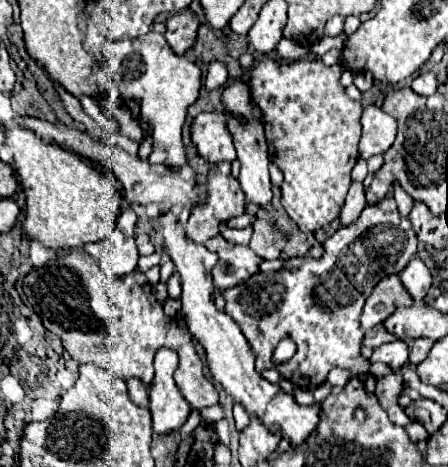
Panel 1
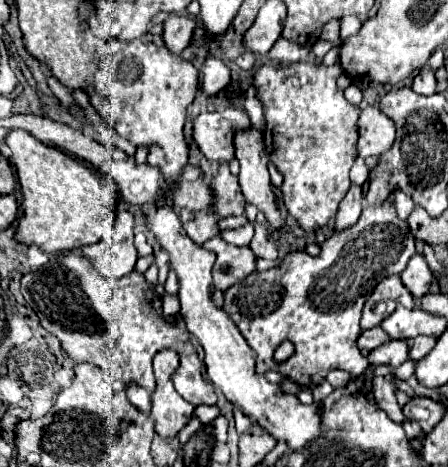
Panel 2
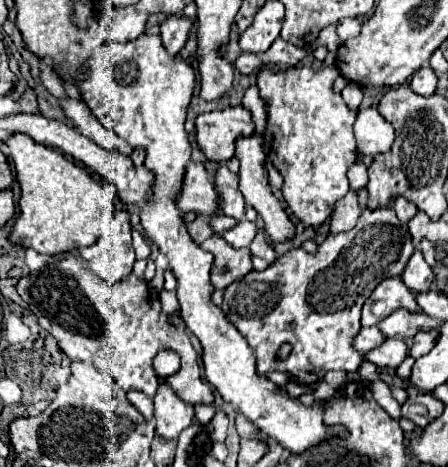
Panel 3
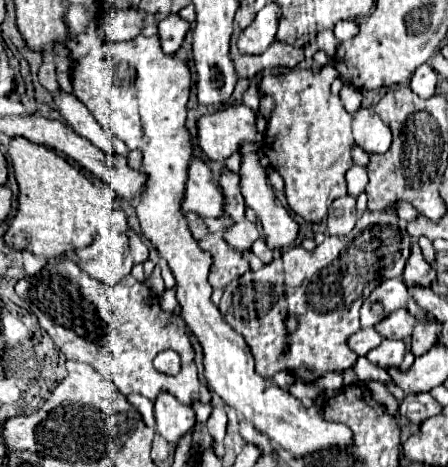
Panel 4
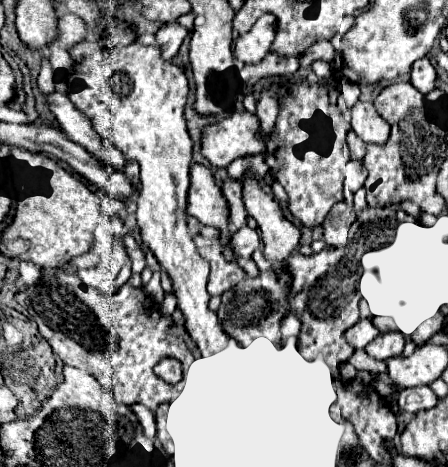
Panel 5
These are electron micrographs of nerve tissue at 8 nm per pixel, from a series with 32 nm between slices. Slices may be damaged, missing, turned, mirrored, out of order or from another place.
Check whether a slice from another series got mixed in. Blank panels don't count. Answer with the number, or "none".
none

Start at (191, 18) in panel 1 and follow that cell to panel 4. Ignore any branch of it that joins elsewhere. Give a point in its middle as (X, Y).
(172, 31)

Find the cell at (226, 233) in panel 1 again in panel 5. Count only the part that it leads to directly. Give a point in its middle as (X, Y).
(245, 243)

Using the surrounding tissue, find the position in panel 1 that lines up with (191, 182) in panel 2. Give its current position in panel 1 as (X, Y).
(191, 182)

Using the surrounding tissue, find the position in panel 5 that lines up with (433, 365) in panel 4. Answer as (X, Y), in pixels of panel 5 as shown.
(433, 358)

